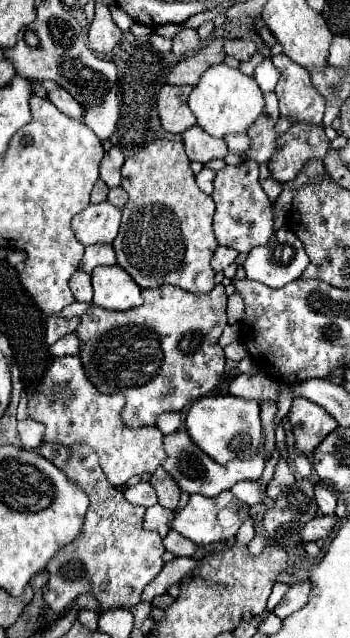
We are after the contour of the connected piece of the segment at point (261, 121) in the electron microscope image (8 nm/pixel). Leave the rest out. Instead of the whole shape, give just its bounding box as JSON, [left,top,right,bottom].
[225,93,279,163]

